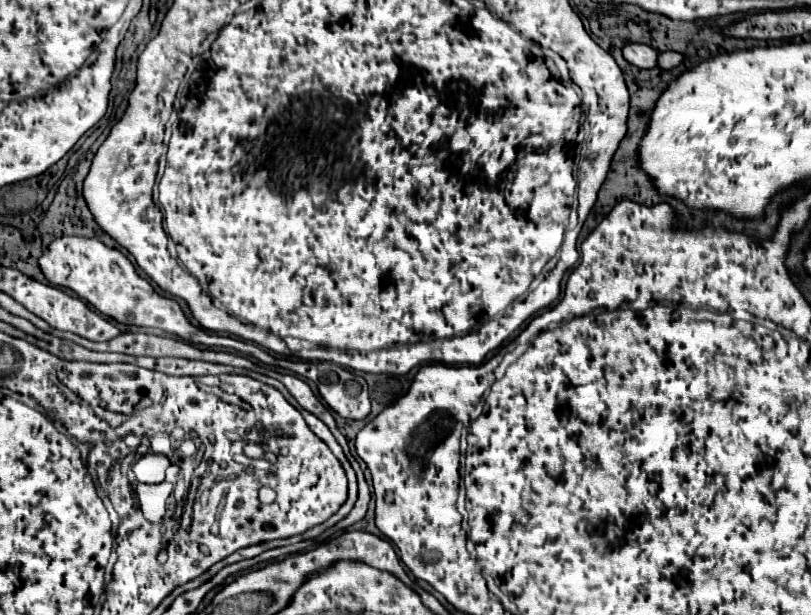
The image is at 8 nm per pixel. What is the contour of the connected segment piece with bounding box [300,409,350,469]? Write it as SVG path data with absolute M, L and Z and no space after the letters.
M300 409L300 413L302 413L302 417L304 417L304 421L308 423L308 427L312 429L312 433L318 437L318 439L322 439L328 447L330 447L330 451L340 459L340 463L344 465L344 469L348 469L350 467L350 463L348 463L348 459L344 457L344 453L342 453L342 447L338 447L338 443L336 443L336 439L332 437L332 433L330 433L330 429L318 419L318 417L314 417L312 413L308 413L306 409Z

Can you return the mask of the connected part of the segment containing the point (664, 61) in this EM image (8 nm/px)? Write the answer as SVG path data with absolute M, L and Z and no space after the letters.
M674 51L672 53L660 53L660 57L658 57L658 67L660 69L672 69L680 63L682 63L682 55L674 53Z

